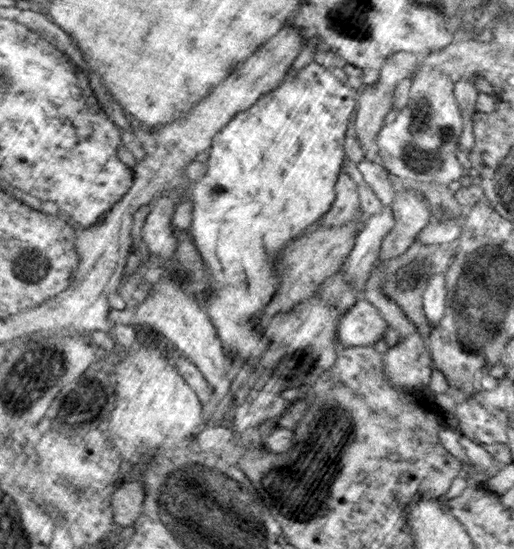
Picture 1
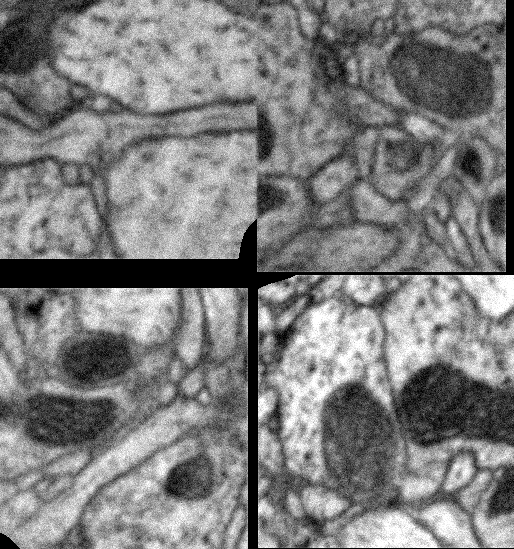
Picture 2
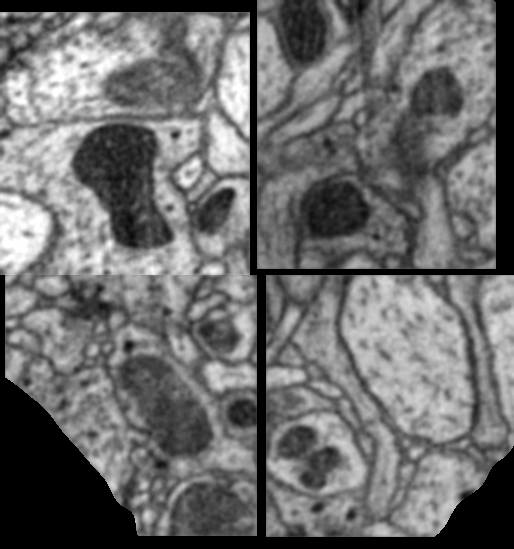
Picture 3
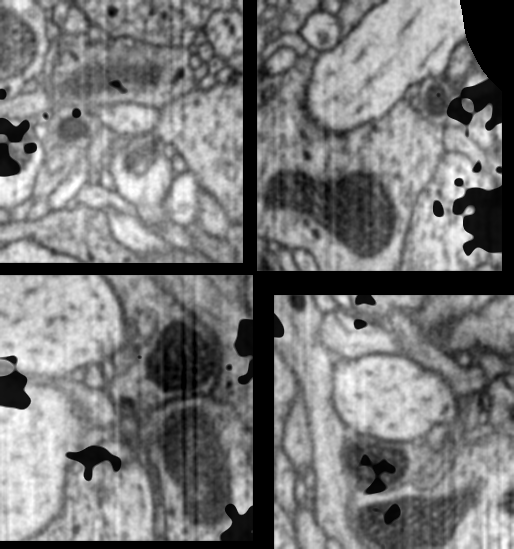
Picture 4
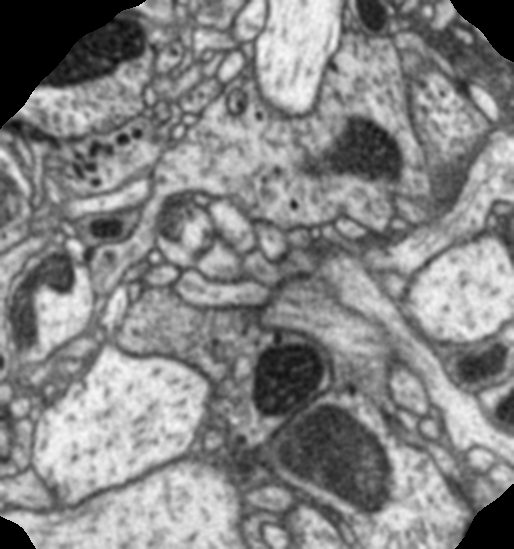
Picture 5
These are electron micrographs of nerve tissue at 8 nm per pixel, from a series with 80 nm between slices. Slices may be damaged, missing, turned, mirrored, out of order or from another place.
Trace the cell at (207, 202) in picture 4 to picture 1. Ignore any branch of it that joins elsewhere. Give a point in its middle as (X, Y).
(360, 326)

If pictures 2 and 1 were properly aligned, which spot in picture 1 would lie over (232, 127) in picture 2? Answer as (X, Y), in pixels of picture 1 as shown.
(255, 64)

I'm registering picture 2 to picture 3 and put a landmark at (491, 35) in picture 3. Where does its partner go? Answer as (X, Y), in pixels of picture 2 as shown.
(149, 546)

